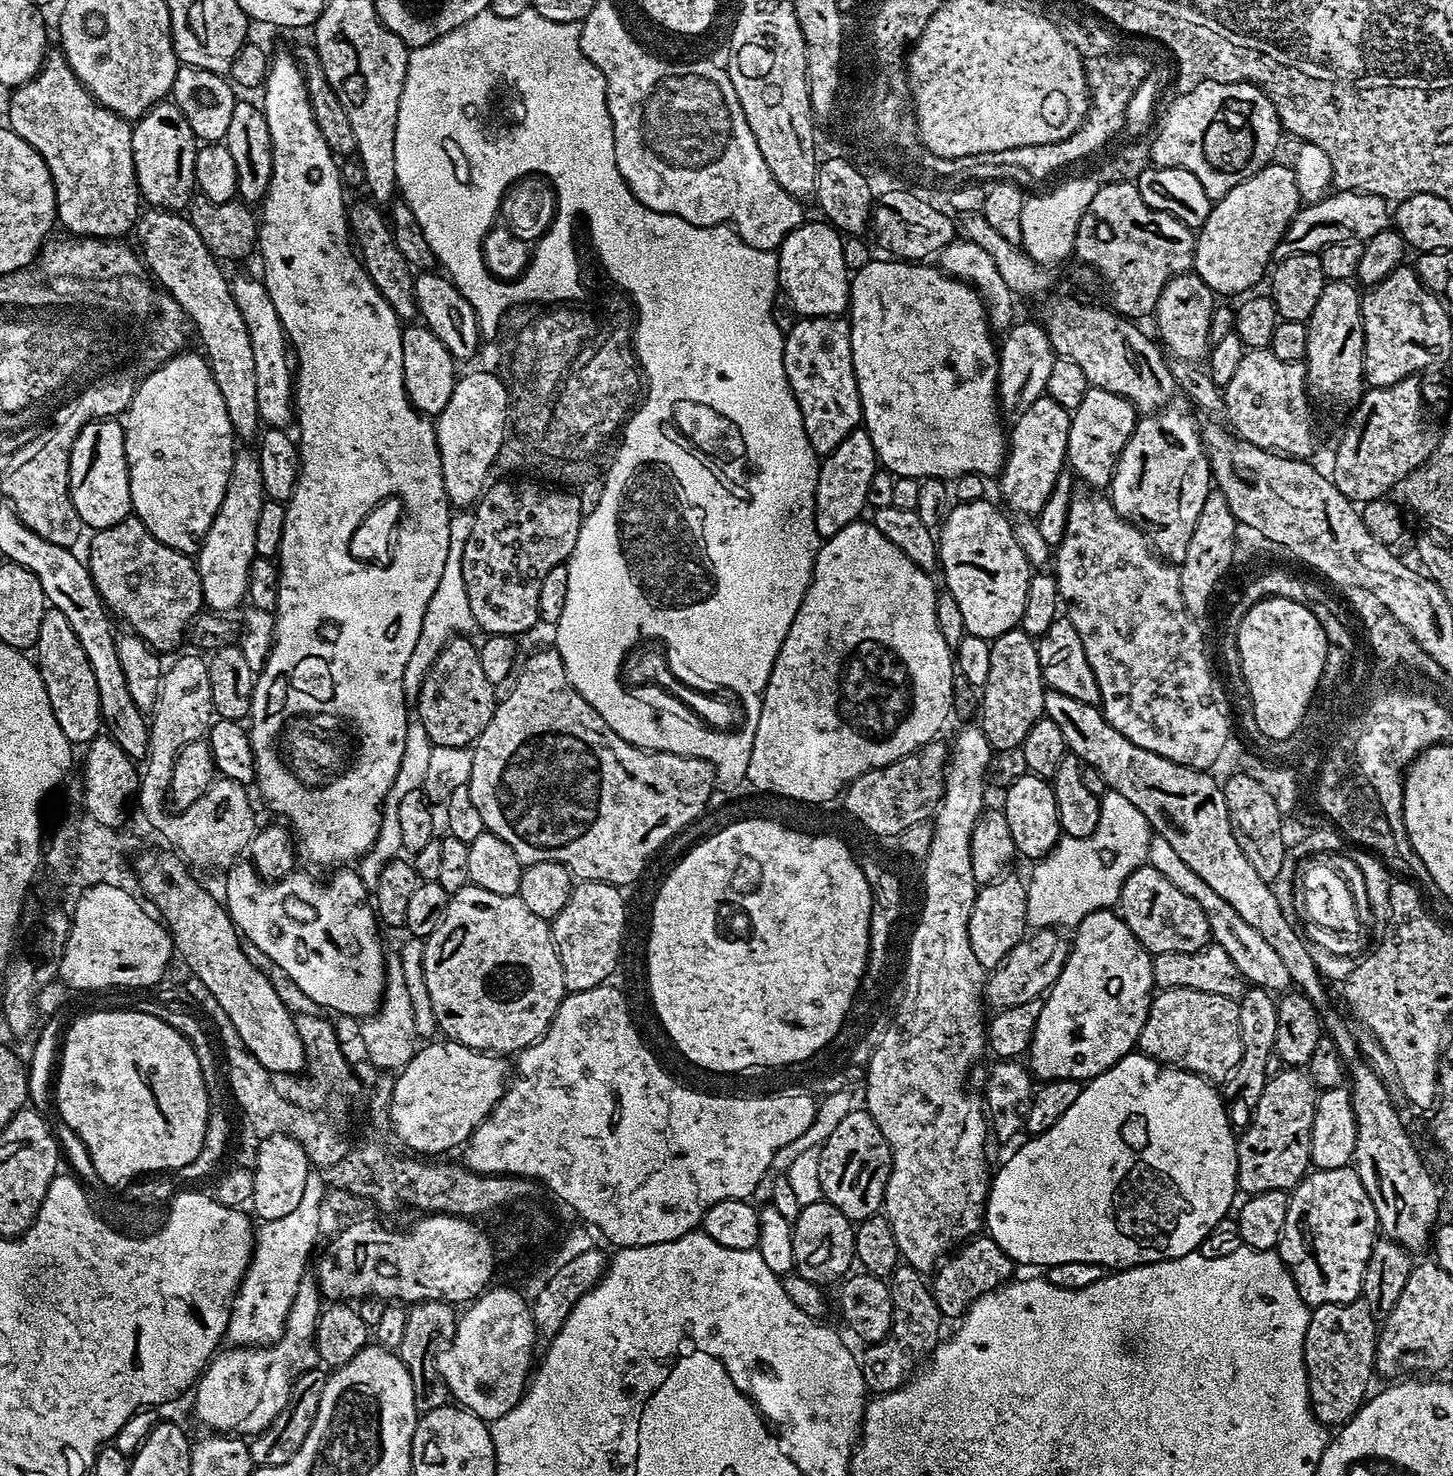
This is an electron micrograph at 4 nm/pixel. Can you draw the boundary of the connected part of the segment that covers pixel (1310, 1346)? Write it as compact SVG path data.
M1363 1299L1345 1304L1317 1304L1306 1326L1304 1365L1308 1397L1318 1422L1339 1429L1368 1399L1376 1370L1378 1320Z

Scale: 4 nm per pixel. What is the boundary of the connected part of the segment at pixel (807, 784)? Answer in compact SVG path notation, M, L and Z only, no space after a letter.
M857 522L846 526L842 530L838 530L838 534L827 537L821 543L819 552L816 553L816 561L812 567L812 581L806 590L806 594L802 598L802 606L798 606L798 614L794 614L794 622L790 622L790 630L786 634L786 638L782 642L782 646L778 650L778 658L774 662L774 666L768 672L768 681L766 682L766 690L762 698L762 714L758 718L758 730L754 730L754 746L750 754L750 766L746 769L746 780L749 780L758 793L764 794L769 789L775 789L777 792L788 793L790 796L802 796L803 801L814 803L822 803L828 799L837 799L841 795L843 789L847 788L853 780L858 779L862 774L866 774L875 768L885 768L890 762L898 762L898 758L902 758L906 754L910 754L914 750L928 744L929 741L937 739L941 735L940 731L944 728L944 723L948 720L948 715L952 712L952 676L954 680L954 652L950 647L950 640L944 637L944 632L940 629L940 620L936 617L936 588L932 585L933 577L929 573L924 572L918 566L914 566L914 562L910 562L910 558L906 558L906 554L902 554L902 550L898 550L898 546L894 546L894 542L890 542L886 538L882 538L882 534L878 534L878 530L871 522Z

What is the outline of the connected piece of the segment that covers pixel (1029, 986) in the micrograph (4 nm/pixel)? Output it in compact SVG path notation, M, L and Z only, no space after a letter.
M1041 928L1025 935L1024 939L1016 943L1014 950L1010 950L1004 962L991 969L984 986L984 995L991 1007L993 1004L993 1009L1018 1006L1021 1002L1041 999L1047 993L1068 957L1070 940L1067 935L1064 937L1060 932L1063 931L1056 928Z

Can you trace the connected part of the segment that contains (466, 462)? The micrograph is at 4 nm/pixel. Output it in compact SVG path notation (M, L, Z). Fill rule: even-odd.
M495 371L468 372L457 379L454 394L450 394L450 402L435 417L436 445L442 458L442 482L448 495L449 505L472 506L480 499L486 485L489 483L488 471L493 471L496 455L504 441L504 429L510 415L510 405L507 386Z

